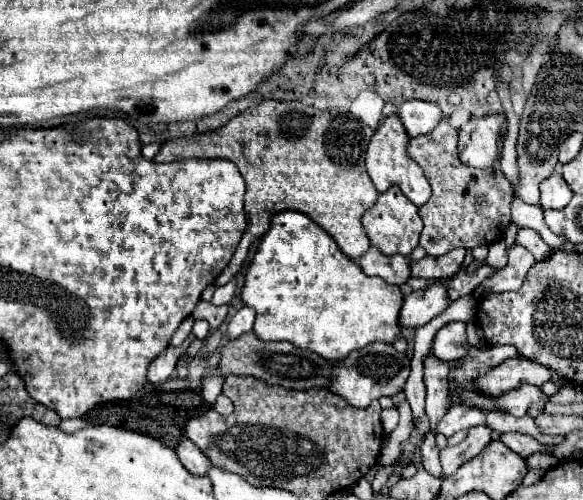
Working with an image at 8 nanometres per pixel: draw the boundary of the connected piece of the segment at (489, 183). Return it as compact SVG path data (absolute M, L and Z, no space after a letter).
M443 118L429 134L411 138L409 156L423 168L433 190L431 198L419 208L419 216L425 224L419 244L429 256L441 256L459 246L467 250L481 244L489 246L505 236L505 228L511 222L509 206L513 200L513 186L497 168L469 168L459 160L457 128L449 124L449 118Z

